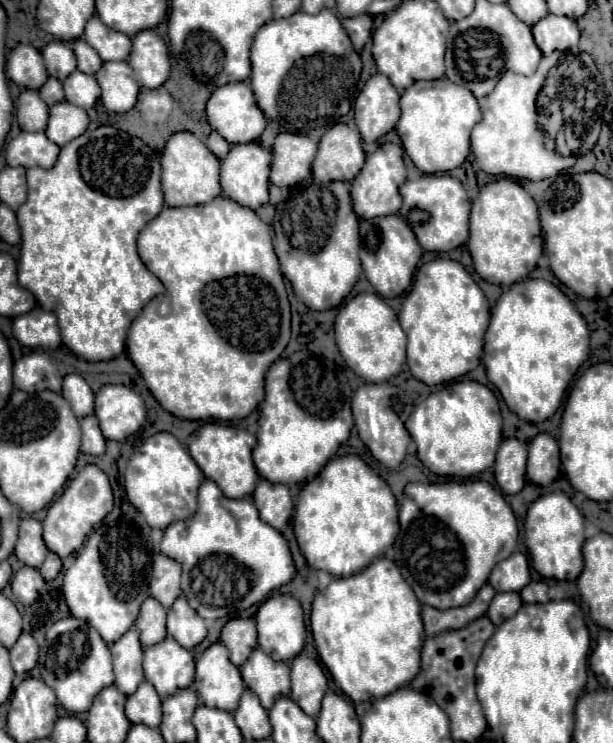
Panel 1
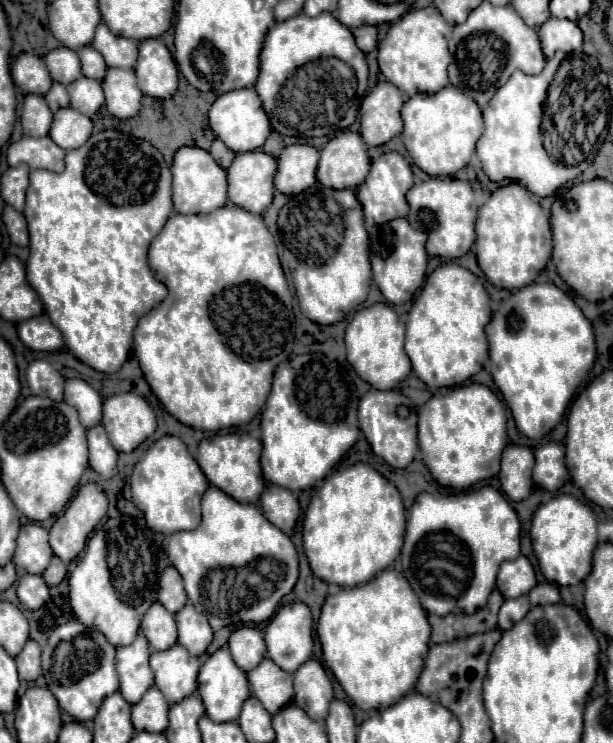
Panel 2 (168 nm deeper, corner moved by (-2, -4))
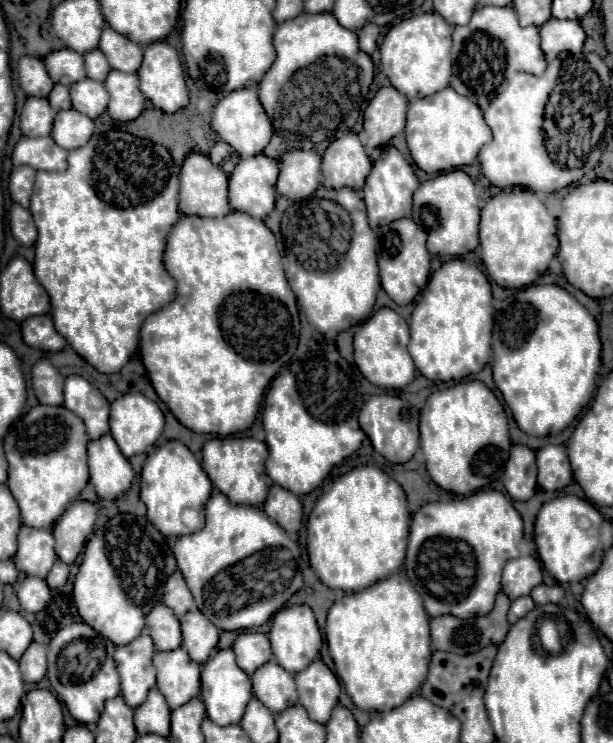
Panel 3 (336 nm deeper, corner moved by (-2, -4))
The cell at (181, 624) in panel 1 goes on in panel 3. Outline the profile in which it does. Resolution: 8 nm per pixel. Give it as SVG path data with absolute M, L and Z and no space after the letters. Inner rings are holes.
M189 610L181 618L183 648L193 660L203 664L219 642L219 630L199 610Z

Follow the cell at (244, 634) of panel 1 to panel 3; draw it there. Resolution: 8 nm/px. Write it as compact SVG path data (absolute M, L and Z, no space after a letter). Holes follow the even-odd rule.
M241 632L233 644L233 652L237 654L237 664L249 676L253 676L253 672L273 656L269 638L261 632Z

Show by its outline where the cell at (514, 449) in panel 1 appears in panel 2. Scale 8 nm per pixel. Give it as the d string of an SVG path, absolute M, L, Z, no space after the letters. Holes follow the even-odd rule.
M509 444L503 452L499 480L503 492L511 500L523 500L531 494L533 488L531 470L533 470L533 450L527 446Z

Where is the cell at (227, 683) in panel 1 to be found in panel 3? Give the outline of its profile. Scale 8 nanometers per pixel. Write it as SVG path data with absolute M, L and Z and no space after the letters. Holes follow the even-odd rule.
M217 650L211 654L211 658L203 664L201 670L201 700L205 702L207 708L207 716L215 722L215 724L239 724L241 716L245 712L245 704L253 698L251 694L251 680L249 676L237 668L233 650Z

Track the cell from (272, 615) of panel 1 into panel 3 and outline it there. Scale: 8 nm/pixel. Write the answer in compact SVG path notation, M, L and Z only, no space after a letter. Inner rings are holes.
M289 606L289 608L279 610L273 616L273 628L269 632L269 640L271 640L271 648L273 648L273 656L277 664L281 664L281 668L293 674L301 672L301 668L307 668L315 660L323 644L319 626L309 606Z

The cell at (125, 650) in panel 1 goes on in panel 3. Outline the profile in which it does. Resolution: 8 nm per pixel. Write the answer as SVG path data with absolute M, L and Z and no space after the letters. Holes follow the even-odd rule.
M147 632L137 636L137 640L127 646L115 648L113 658L121 676L121 696L131 708L141 706L149 688L155 686L155 668L151 664L153 656L155 644Z

